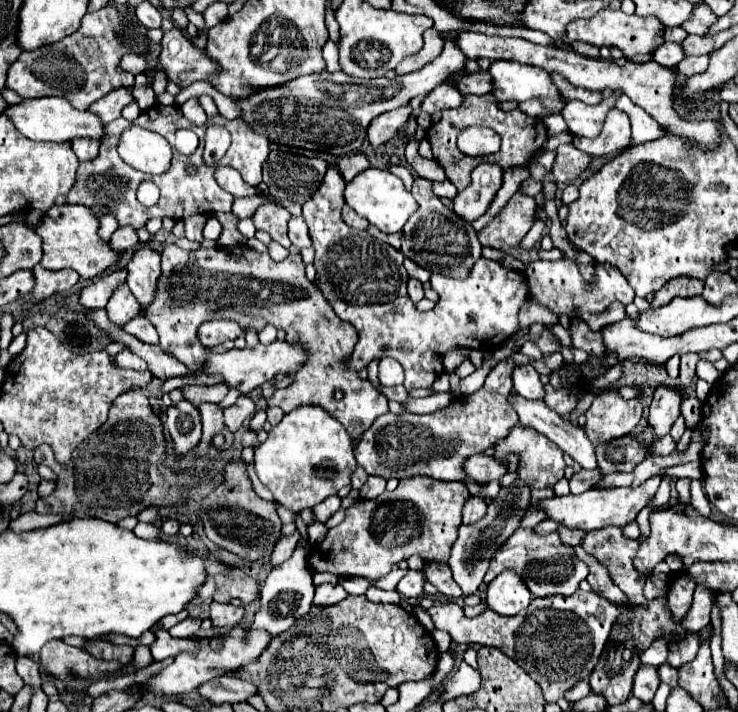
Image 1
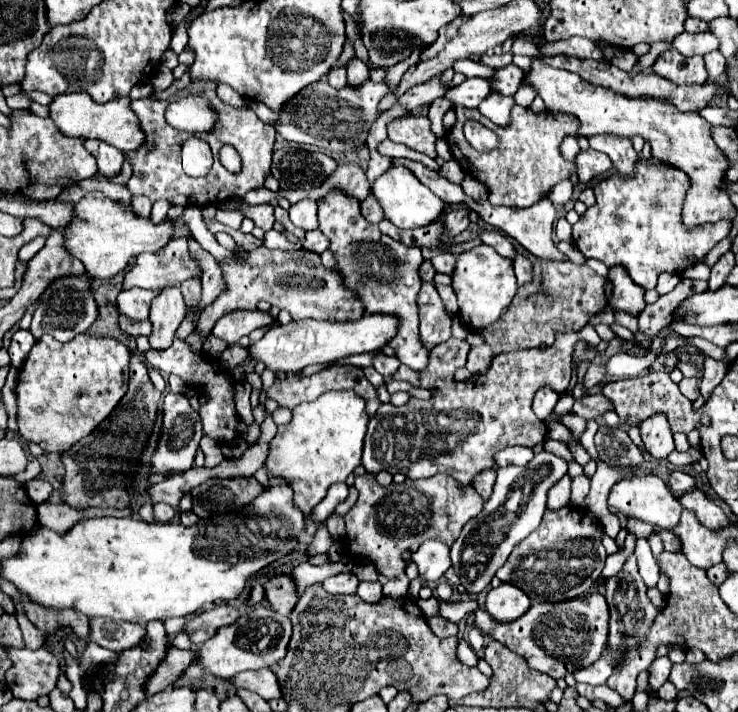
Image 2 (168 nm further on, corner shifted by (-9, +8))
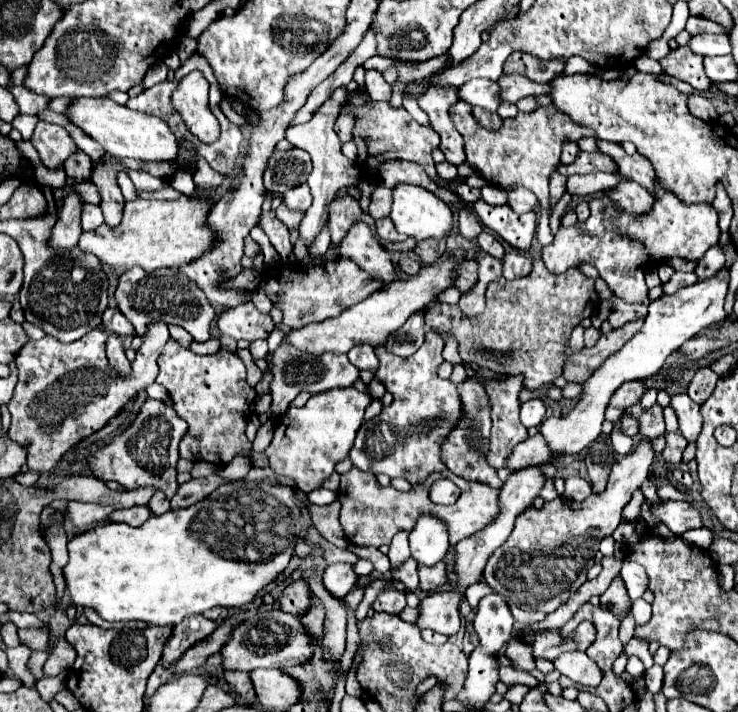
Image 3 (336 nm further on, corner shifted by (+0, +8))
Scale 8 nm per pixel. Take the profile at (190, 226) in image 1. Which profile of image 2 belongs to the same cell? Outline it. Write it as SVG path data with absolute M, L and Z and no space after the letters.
M217 210L217 214L215 214L213 220L223 222L223 224L227 224L227 226L231 226L231 228L237 230L239 224L241 224L241 220L243 220L243 216L237 214L237 212L221 212L221 210Z

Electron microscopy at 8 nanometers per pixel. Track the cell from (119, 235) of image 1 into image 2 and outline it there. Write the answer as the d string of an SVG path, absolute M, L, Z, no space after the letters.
M133 198L131 200L131 208L133 208L133 212L135 212L137 218L149 218L151 200L147 200L147 198Z

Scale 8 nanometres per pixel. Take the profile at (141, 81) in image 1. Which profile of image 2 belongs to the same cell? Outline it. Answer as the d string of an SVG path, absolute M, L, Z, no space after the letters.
M73 92L73 94L59 94L49 104L49 118L57 124L57 128L71 138L97 138L103 140L121 152L129 152L139 148L145 142L145 134L139 128L139 120L131 112L131 98L111 100L107 104L95 104L87 92Z

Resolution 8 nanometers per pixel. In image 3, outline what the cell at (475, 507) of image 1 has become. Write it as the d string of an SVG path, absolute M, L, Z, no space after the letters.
M468 376L462 384L458 384L458 394L460 394L460 402L462 402L462 418L458 420L458 424L450 430L450 434L442 442L442 462L450 472L454 472L456 476L460 476L464 480L482 482L492 488L500 488L502 482L498 478L498 472L486 460L486 454L490 448L492 420L490 420L490 398L484 390L484 384L480 384L478 380Z

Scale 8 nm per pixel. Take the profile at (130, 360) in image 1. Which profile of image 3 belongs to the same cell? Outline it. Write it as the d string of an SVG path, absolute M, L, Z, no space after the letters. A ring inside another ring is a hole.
M168 340L158 358L158 366L160 374L156 382L168 390L172 408L188 424L188 434L184 434L180 440L180 458L190 462L212 462L220 466L228 464L240 454L250 458L252 442L246 438L244 430L250 416L250 406L256 400L256 390L250 388L248 404L246 368L242 360L224 348L210 356L198 356L188 348L182 348L176 340ZM194 436L200 436L200 440Z

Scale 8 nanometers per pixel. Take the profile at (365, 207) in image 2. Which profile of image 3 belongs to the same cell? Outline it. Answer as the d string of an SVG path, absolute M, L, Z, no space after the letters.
M376 186L370 198L370 216L374 220L386 218L390 214L390 208L392 208L392 190L386 186Z

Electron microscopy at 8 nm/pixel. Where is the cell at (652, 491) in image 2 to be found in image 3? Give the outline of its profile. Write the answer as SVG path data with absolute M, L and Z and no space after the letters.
M666 500L660 506L652 508L652 514L666 524L674 534L684 534L692 528L702 528L702 516L700 510L688 502L674 502L674 500Z

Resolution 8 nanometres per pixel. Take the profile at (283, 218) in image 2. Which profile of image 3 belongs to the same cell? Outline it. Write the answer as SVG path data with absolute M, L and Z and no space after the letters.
M280 204L278 210L276 210L276 216L278 216L290 230L296 230L304 214L302 214L300 210L292 210L292 208L288 208L286 204Z

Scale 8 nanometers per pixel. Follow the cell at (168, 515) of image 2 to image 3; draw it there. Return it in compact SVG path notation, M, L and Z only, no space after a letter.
M134 506L128 510L114 510L108 516L108 522L124 522L128 526L142 526L152 516L148 506Z

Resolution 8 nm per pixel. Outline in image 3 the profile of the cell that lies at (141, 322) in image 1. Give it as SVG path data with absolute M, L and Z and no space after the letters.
M108 308L102 314L102 326L116 336L134 336L134 328L130 328L130 322L126 320L126 316L122 316L118 308Z

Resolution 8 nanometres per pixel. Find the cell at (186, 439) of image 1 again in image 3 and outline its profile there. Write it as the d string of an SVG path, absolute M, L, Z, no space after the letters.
M148 398L142 404L138 416L132 420L132 424L124 432L118 432L110 440L110 444L86 456L86 462L90 472L102 482L114 480L124 490L154 486L162 490L168 498L172 498L174 492L178 490L176 484L176 462L180 460L178 440L184 434L186 434L186 422L178 418L176 412L164 402Z

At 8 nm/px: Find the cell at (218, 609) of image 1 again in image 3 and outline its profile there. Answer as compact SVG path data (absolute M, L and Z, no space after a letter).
M188 616L186 620L182 620L182 624L174 626L170 640L164 646L164 654L162 654L162 666L164 670L168 670L174 662L180 660L180 656L194 646L196 642L204 640L206 636L210 636L210 632L214 632L216 622L204 618L204 616Z

